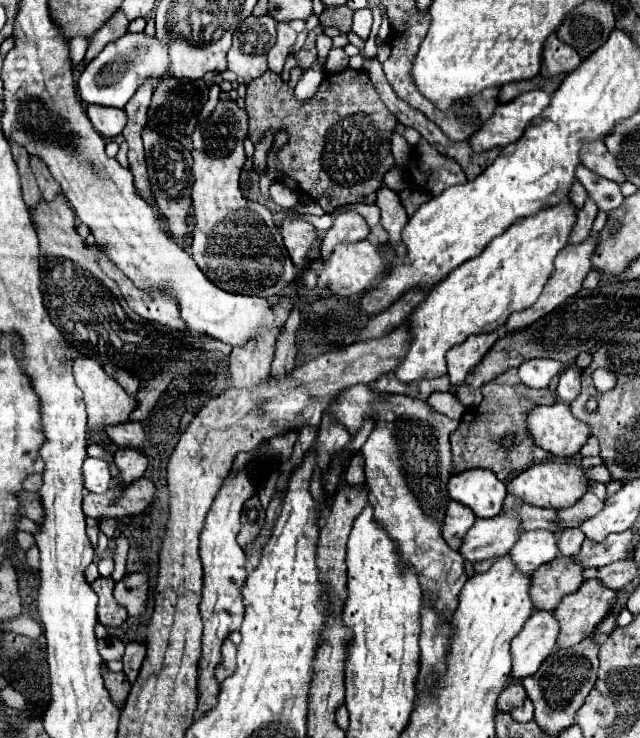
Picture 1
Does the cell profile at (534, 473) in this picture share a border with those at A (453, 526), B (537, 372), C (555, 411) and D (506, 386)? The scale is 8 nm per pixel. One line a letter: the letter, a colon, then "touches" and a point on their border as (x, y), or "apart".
A: apart
B: apart
C: touches (560, 459)
D: touches (528, 468)

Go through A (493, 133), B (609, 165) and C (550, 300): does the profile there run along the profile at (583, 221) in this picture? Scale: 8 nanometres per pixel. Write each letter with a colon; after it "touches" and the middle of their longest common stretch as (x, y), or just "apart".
A: apart
B: apart
C: touches (579, 242)

